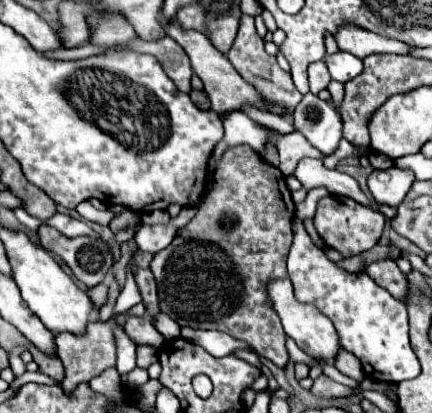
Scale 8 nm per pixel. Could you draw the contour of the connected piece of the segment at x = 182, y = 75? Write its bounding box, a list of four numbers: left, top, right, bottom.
[124,35,192,93]

